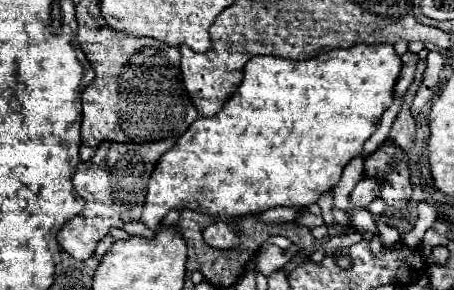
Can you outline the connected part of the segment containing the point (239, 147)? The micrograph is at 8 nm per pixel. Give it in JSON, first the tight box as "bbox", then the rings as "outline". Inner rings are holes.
{"bbox":[141,44,403,250],"outline":[[[357,44],[353,48],[335,48],[335,50],[319,56],[319,58],[309,58],[309,60],[285,60],[285,58],[273,58],[273,56],[255,56],[255,58],[251,58],[243,68],[243,80],[239,82],[239,86],[237,86],[235,94],[231,96],[231,100],[227,100],[227,104],[223,104],[223,108],[213,118],[195,120],[195,124],[191,124],[191,128],[187,128],[187,132],[177,138],[175,146],[169,152],[165,152],[163,158],[159,158],[159,162],[155,164],[155,170],[153,170],[153,174],[149,178],[149,184],[147,184],[147,196],[145,196],[145,204],[143,204],[141,222],[145,226],[149,226],[151,230],[155,230],[155,226],[165,218],[165,214],[171,208],[195,208],[195,204],[197,204],[199,210],[209,212],[213,216],[219,216],[211,226],[207,226],[203,230],[202,235],[205,242],[211,244],[211,248],[223,250],[223,248],[237,248],[239,246],[237,230],[232,224],[233,216],[247,216],[247,214],[263,212],[263,210],[277,208],[277,206],[305,208],[305,206],[317,202],[323,192],[331,190],[339,182],[343,168],[355,156],[361,156],[363,144],[377,130],[383,112],[391,106],[393,98],[395,98],[395,84],[399,80],[401,68],[403,68],[403,62],[401,62],[399,54],[395,52],[395,48],[391,44],[373,44],[373,46]]]}

